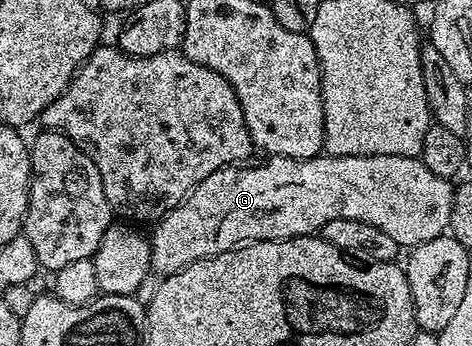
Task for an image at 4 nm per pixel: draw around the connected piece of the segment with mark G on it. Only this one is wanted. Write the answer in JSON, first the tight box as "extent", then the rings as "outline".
{"extent":[149,153,455,277],"outline":[[[320,153],[314,159],[290,159],[280,155],[272,155],[262,160],[256,167],[252,165],[222,167],[217,173],[205,177],[205,181],[198,183],[190,193],[183,199],[183,202],[171,210],[164,219],[160,219],[154,224],[155,231],[149,235],[151,245],[151,268],[150,270],[158,274],[159,277],[175,275],[177,272],[185,269],[194,262],[201,261],[205,258],[212,258],[214,255],[223,254],[226,251],[234,251],[240,245],[249,243],[260,243],[261,241],[273,241],[274,239],[296,239],[299,235],[315,235],[322,232],[329,221],[338,219],[352,219],[353,221],[365,221],[365,225],[374,225],[375,228],[384,231],[388,237],[393,237],[400,248],[412,249],[423,242],[433,241],[434,238],[442,236],[451,226],[451,210],[453,209],[453,197],[455,192],[452,184],[448,180],[442,179],[436,173],[431,173],[419,157],[410,159],[400,155],[329,155]]]}

